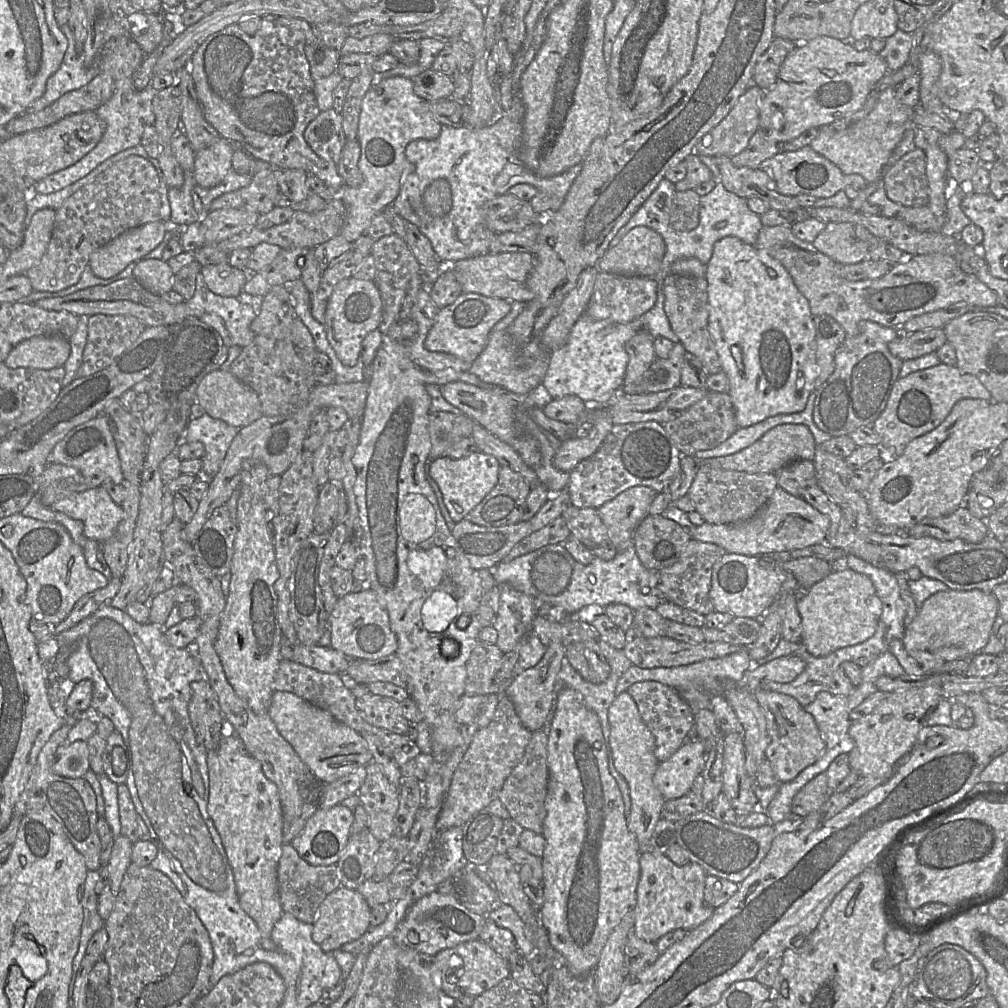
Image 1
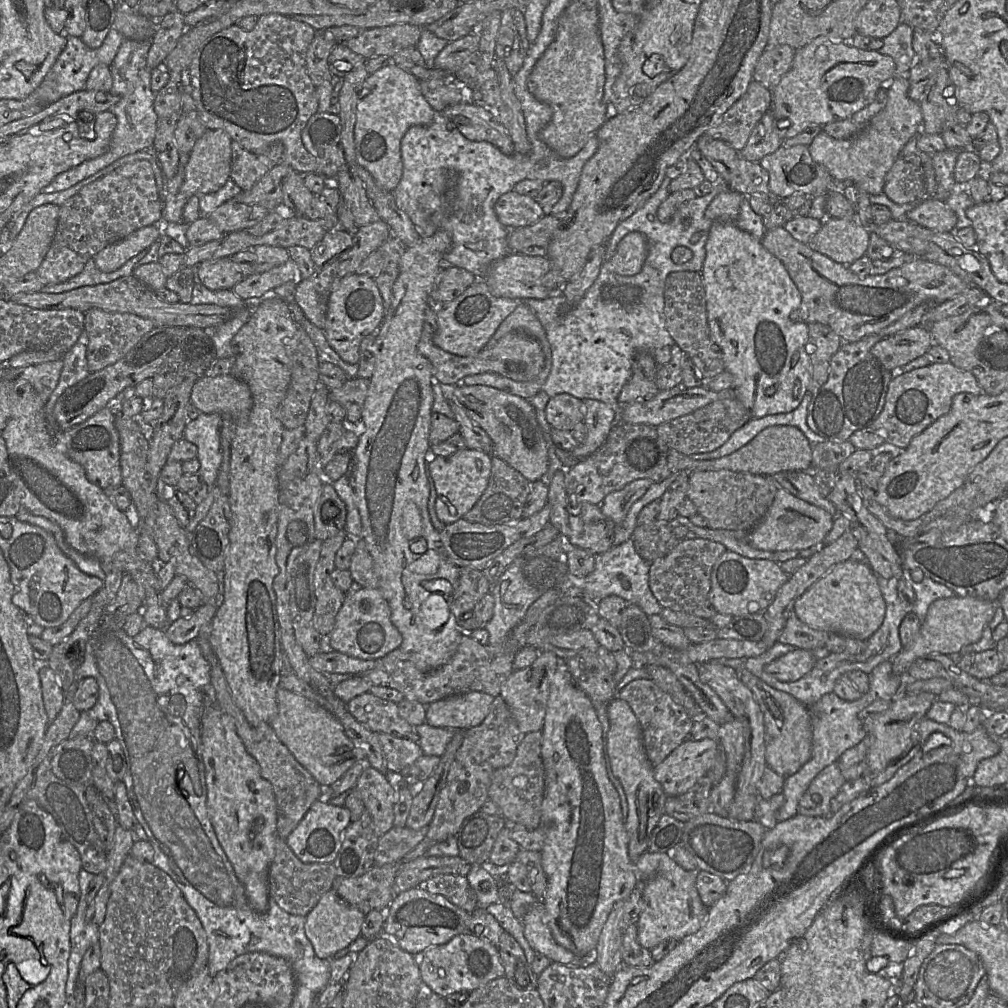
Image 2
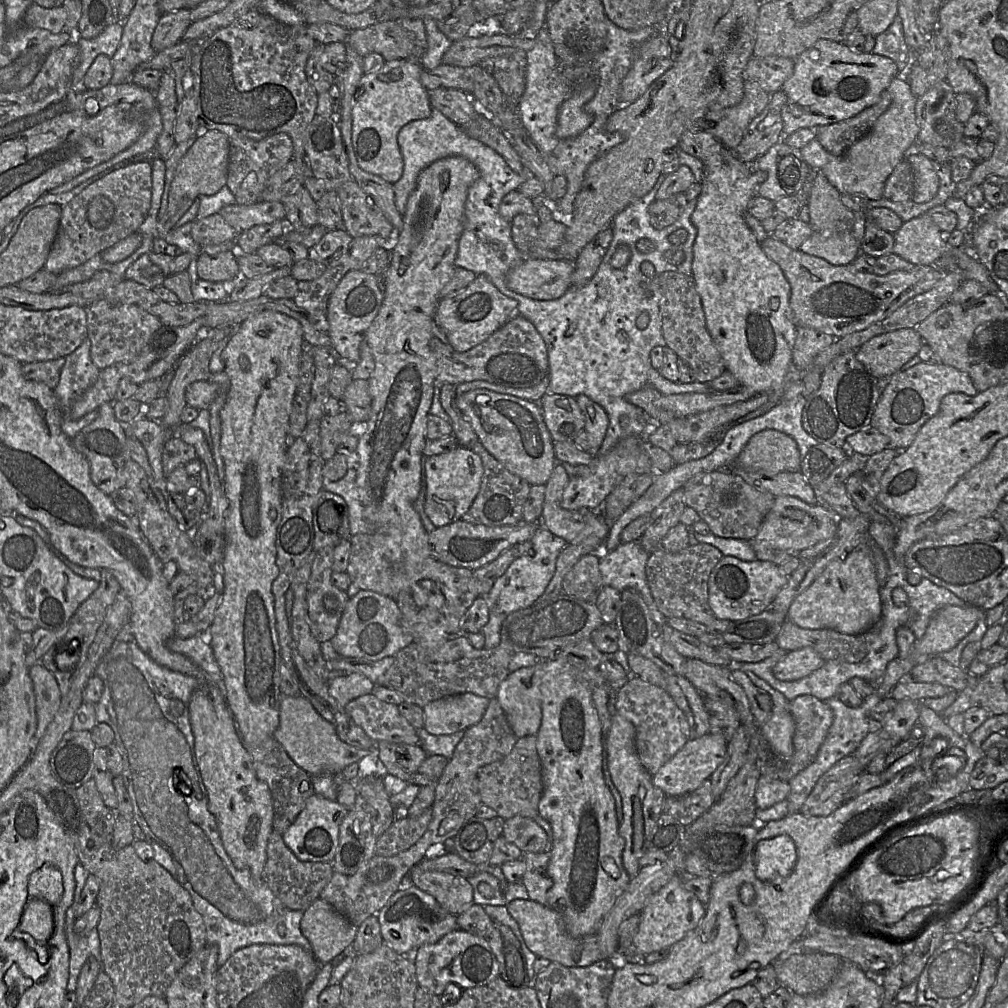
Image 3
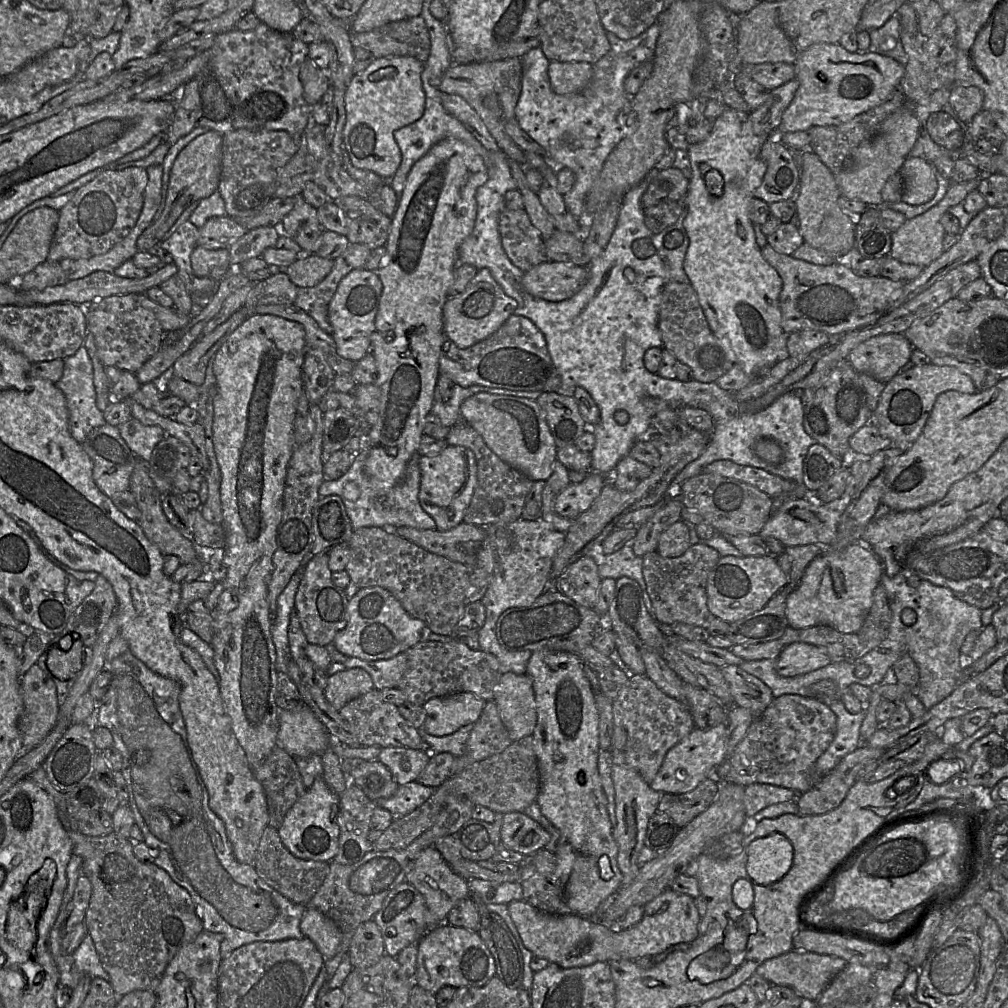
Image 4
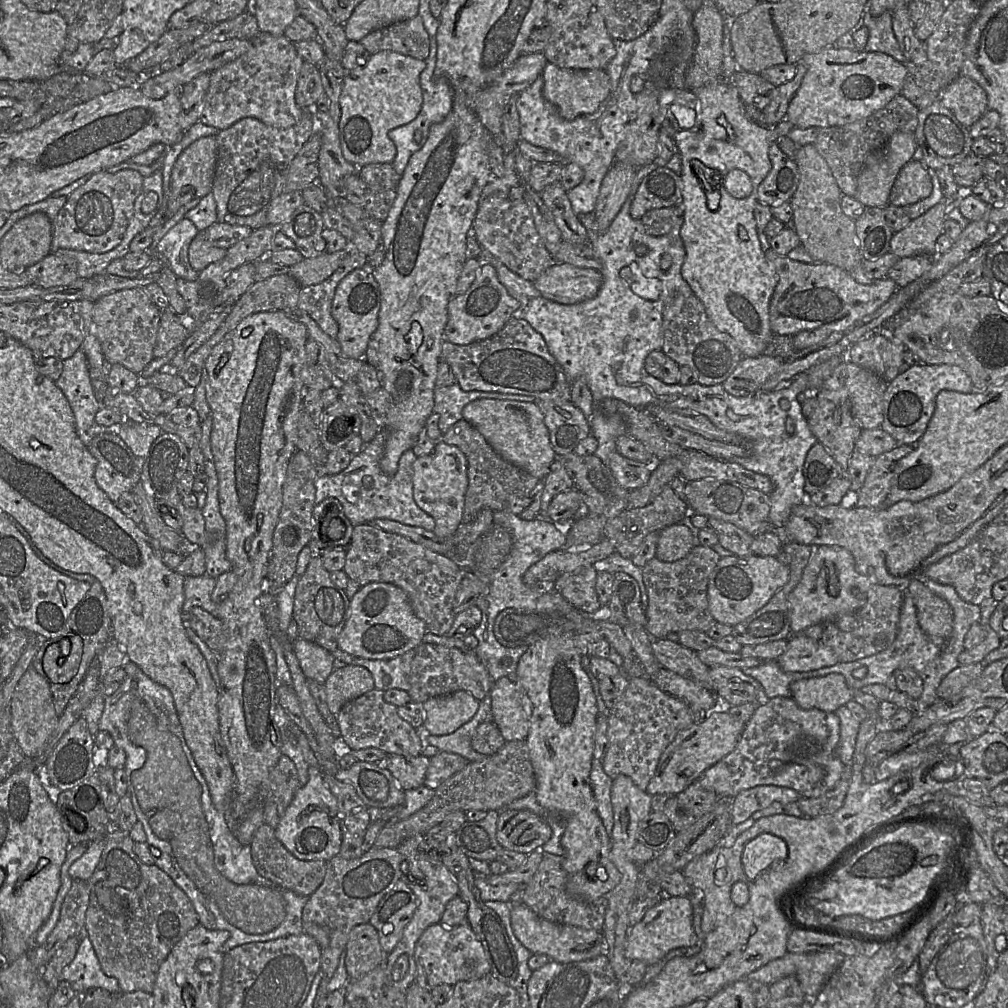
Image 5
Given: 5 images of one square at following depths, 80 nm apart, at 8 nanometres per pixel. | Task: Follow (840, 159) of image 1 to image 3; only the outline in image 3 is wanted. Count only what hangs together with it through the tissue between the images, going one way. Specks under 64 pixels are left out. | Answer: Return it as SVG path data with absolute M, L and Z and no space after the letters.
M893 78L887 88L892 101L888 109L878 117L871 130L862 138L856 141L841 156L834 156L826 151L819 141L814 138L803 148L800 149L804 161L813 171L820 171L827 178L829 183L834 186L840 194L856 194L864 196L869 200L878 200L882 198L885 182L892 173L896 165L905 159L906 150L917 141L919 126L916 121L915 106L917 97L911 92L907 81Z

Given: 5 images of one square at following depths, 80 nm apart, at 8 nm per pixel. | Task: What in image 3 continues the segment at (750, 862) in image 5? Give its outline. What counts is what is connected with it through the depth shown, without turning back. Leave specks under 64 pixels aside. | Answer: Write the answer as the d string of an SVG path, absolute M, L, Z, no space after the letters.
M785 835L759 840L752 849L756 877L764 882L783 879L796 863L796 847Z

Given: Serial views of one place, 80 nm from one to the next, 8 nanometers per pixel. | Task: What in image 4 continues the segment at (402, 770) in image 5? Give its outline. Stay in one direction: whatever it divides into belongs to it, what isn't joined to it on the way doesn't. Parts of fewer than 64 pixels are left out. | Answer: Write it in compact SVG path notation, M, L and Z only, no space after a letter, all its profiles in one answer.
M405 747L381 748L379 761L392 773L399 785L416 781L430 760L430 751Z

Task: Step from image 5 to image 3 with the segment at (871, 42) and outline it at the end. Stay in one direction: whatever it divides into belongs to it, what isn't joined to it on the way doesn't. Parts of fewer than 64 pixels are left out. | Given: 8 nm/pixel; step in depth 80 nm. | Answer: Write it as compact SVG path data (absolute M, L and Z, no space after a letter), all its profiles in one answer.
M898 15L884 32L875 37L872 52L892 59L899 70L898 78L908 82L909 46L905 42L902 21Z

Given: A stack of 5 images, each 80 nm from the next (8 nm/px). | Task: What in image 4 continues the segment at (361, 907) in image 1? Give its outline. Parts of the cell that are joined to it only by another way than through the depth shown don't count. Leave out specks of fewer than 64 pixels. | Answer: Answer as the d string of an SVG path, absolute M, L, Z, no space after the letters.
M307 907L300 923L305 937L314 942L324 959L337 954L342 941L342 933L335 922L313 907Z

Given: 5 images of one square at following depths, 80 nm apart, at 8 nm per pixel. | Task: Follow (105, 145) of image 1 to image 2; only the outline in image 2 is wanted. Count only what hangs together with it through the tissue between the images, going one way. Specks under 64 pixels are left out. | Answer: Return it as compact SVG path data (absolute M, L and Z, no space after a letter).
M124 38L109 66L113 79L110 92L118 96L119 100L110 109L117 118L117 124L108 151L58 174L41 192L53 193L68 189L124 156L152 149L157 129L157 115L154 110L155 93L151 90L152 70L147 66L149 49L150 41L140 42Z

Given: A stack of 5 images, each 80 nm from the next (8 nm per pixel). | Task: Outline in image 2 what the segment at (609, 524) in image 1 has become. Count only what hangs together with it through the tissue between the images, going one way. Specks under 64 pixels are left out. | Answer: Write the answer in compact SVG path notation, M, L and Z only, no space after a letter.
M638 479L609 493L599 504L601 512L614 525L621 523L631 506L647 492L652 483L649 479Z

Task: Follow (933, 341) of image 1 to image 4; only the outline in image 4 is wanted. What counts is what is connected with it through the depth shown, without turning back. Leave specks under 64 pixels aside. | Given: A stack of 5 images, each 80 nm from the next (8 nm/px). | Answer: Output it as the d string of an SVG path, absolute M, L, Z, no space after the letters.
M903 333L881 334L856 346L848 355L848 361L858 373L867 373L887 383L910 361L913 350L914 347Z

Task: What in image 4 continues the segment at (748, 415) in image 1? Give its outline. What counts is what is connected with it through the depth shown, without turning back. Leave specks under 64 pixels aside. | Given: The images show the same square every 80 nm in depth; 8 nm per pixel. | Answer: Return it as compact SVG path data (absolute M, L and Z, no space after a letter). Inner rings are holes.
M727 108L713 121L708 138L687 149L692 174L684 197L684 208L687 207L688 213L683 226L689 238L683 263L684 271L697 294L711 331L722 343L728 357L753 376L764 373L777 362L790 357L787 351L789 334L782 328L779 307L782 279L762 256L750 219L754 192L762 183L767 170L766 163L760 157L761 148L767 140L766 136L757 136L752 132L748 118L742 118L737 111ZM711 170L720 173L722 183L714 178L713 185L707 184L705 177Z

